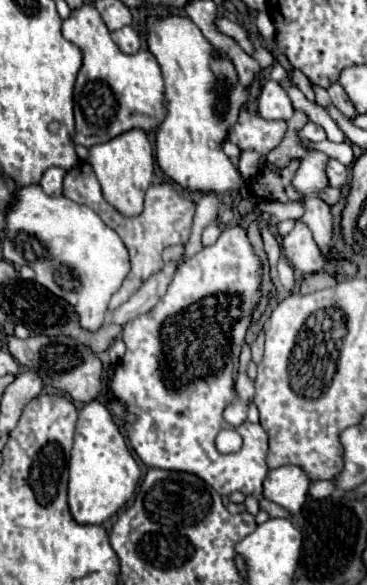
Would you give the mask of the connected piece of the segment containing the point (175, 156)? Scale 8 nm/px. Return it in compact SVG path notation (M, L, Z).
M186 16L146 18L148 50L160 64L164 76L166 116L156 128L156 160L160 168L180 186L200 192L230 192L244 184L240 172L224 154L222 144L248 102L250 90L236 74L232 60L218 52Z

